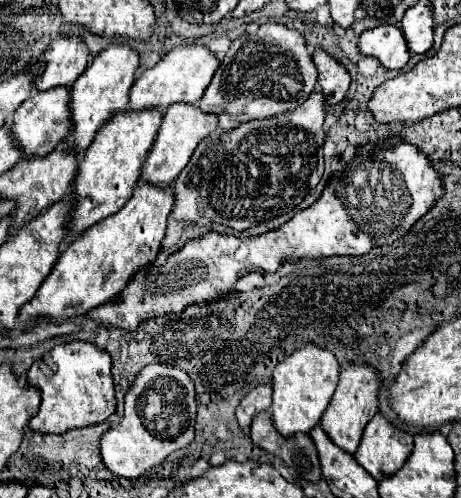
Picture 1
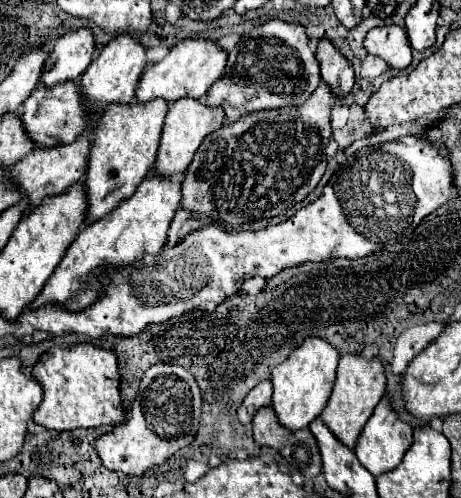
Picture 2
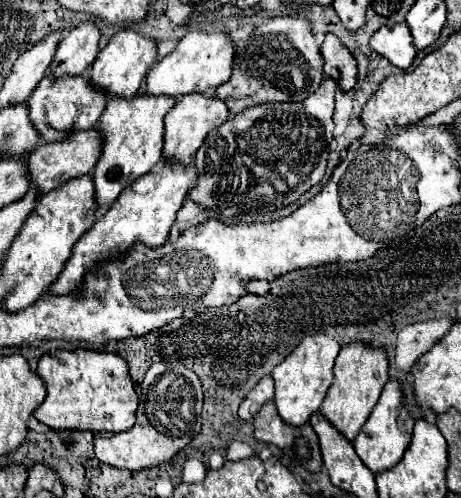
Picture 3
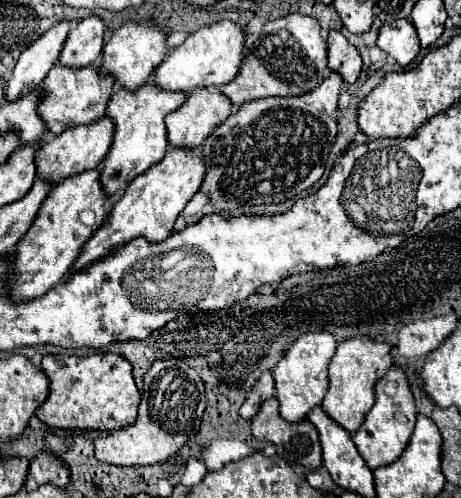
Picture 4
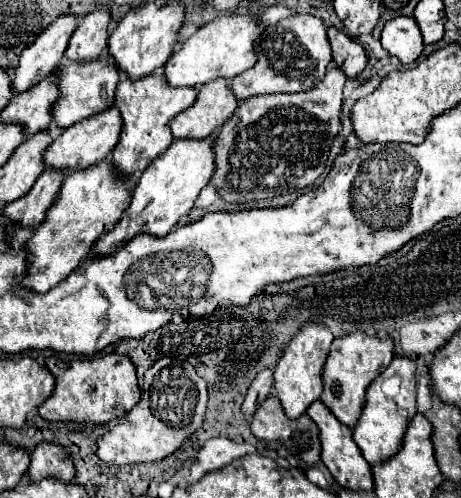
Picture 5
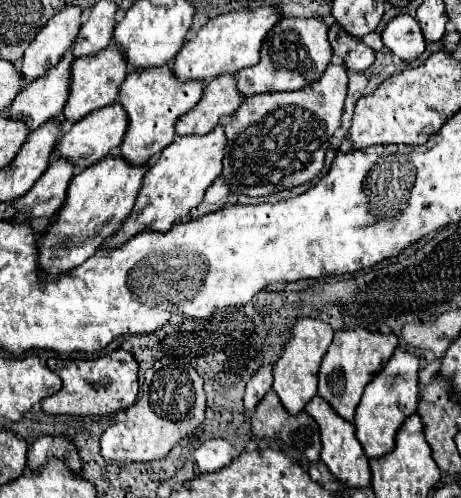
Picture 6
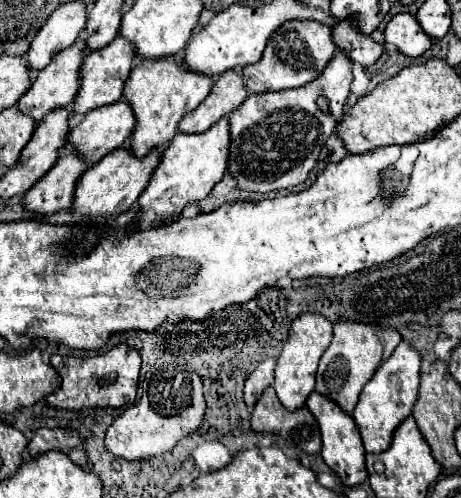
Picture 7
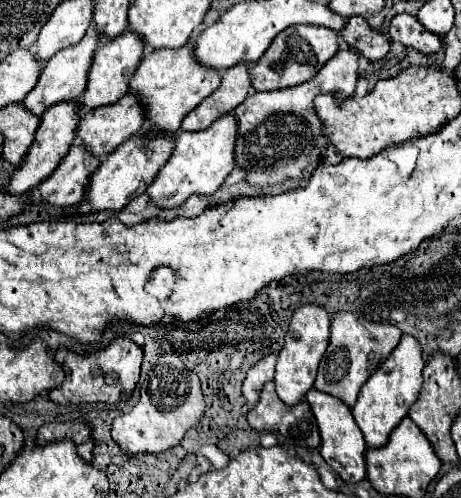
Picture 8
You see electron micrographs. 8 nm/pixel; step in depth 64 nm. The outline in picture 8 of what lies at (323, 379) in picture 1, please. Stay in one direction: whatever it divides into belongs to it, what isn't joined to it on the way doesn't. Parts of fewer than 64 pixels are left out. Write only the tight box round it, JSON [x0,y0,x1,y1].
[274,304,330,406]

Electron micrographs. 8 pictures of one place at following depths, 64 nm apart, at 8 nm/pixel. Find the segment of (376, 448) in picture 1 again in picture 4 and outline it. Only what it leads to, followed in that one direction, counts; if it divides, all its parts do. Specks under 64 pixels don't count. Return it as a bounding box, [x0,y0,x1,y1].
[352,366,416,470]

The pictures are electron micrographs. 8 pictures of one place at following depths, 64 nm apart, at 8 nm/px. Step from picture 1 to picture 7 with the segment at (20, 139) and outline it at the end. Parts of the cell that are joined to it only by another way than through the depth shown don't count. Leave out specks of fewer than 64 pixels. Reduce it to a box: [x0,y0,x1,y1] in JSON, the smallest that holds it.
[74,36,136,114]

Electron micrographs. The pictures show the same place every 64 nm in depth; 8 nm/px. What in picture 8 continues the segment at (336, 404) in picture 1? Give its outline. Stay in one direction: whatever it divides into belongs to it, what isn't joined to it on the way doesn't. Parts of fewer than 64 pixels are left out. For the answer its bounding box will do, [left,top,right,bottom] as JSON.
[314,312,402,406]

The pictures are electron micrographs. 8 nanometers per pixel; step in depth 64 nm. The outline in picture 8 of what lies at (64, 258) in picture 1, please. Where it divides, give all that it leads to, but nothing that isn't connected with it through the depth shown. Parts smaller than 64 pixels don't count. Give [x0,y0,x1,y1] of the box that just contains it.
[146,114,236,208]

